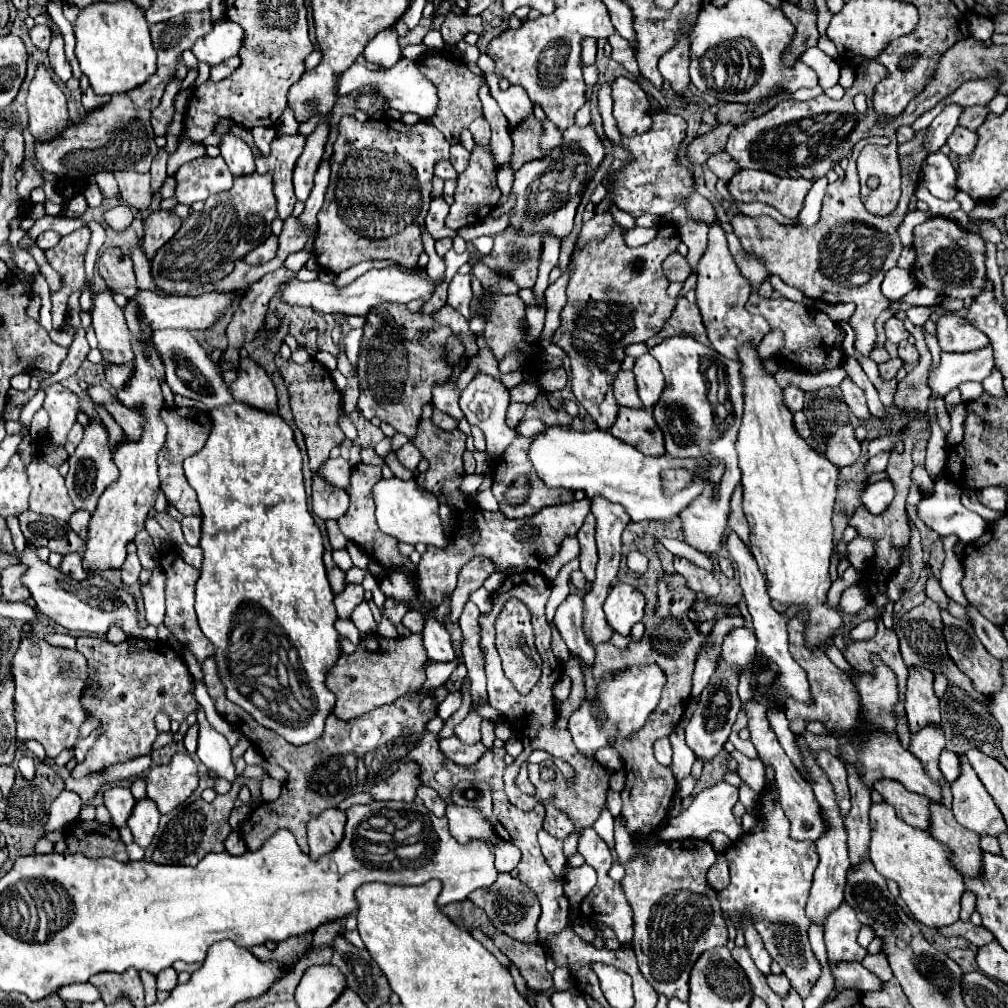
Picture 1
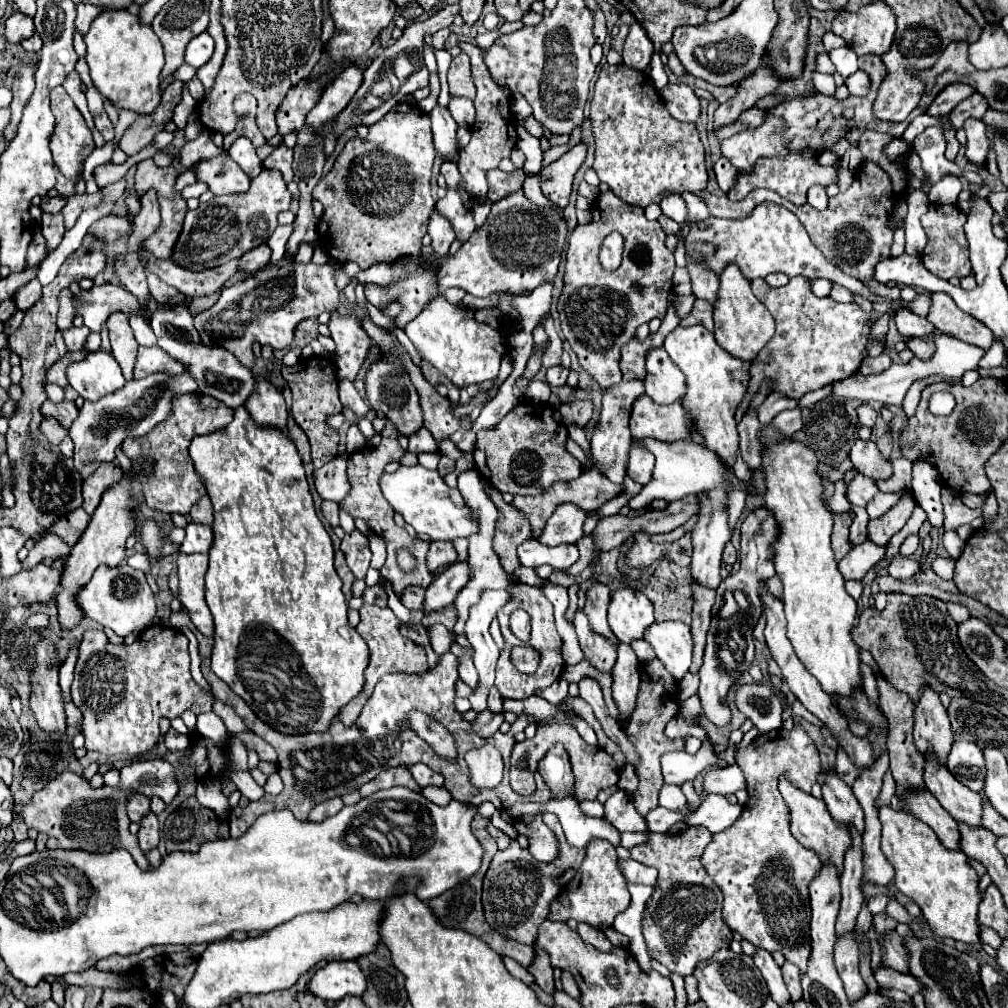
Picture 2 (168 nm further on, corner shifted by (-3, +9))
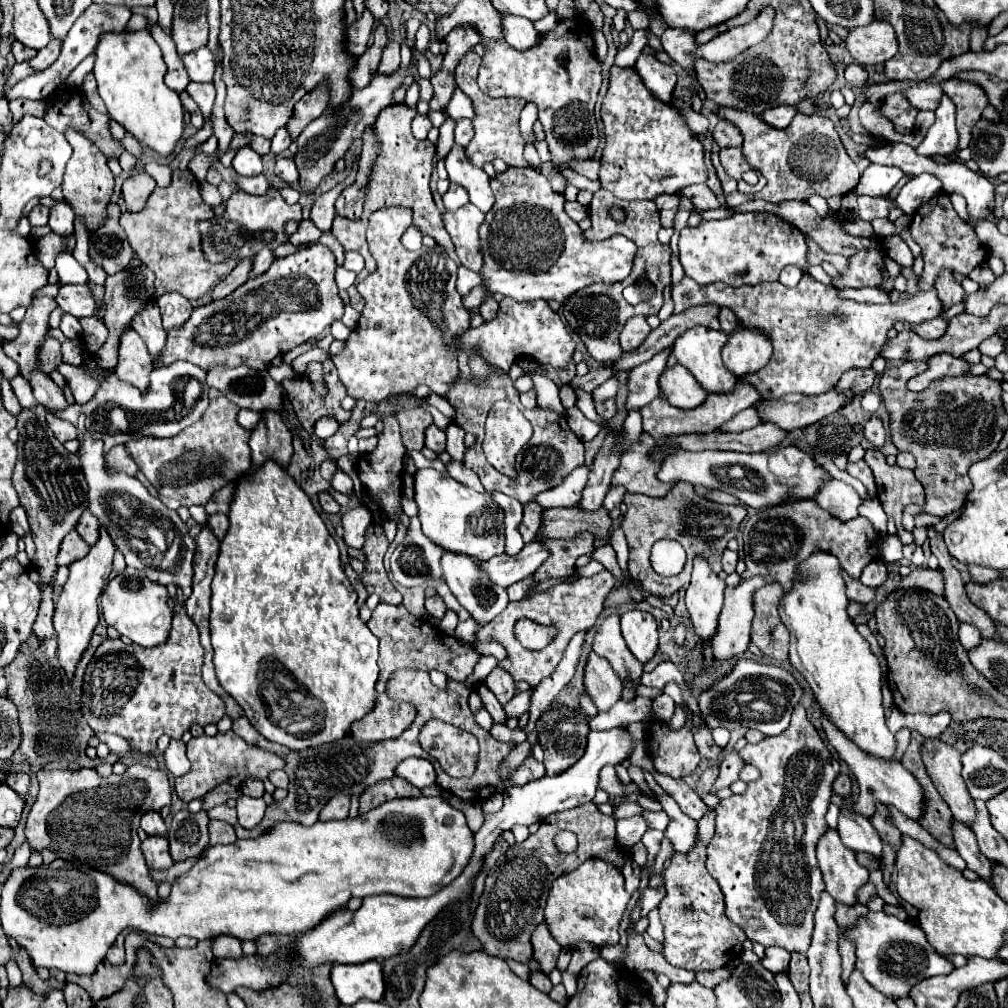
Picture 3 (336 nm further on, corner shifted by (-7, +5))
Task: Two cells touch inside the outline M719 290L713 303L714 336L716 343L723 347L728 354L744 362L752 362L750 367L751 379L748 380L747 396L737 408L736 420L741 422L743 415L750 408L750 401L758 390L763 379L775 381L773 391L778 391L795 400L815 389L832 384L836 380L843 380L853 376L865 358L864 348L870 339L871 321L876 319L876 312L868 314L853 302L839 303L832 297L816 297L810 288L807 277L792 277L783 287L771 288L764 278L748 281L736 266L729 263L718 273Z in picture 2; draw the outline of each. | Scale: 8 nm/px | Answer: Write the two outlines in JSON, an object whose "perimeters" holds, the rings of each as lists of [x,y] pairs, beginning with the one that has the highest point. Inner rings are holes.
{"perimeters":[[[[729,263],[718,273],[719,290],[713,303],[714,336],[716,343],[728,354],[744,362],[752,362],[758,353],[768,344],[775,332],[775,320],[767,307],[760,303],[752,293],[750,282],[736,266]]],[[[792,277],[783,287],[771,288],[764,278],[757,278],[750,281],[752,293],[757,300],[763,303],[775,320],[775,332],[773,337],[765,344],[765,347],[758,353],[757,358],[752,361],[750,367],[751,379],[748,380],[747,396],[744,396],[742,403],[737,408],[736,420],[741,422],[743,415],[750,408],[750,401],[758,390],[762,389],[759,385],[763,379],[775,381],[772,386],[773,391],[778,391],[787,395],[788,398],[795,400],[801,399],[803,395],[815,389],[822,388],[827,384],[832,384],[836,380],[843,380],[848,376],[853,376],[859,370],[859,366],[865,358],[864,348],[870,339],[872,330],[871,321],[876,319],[876,312],[868,314],[853,302],[852,304],[839,303],[832,297],[816,297],[810,288],[810,280],[807,277]]]]}

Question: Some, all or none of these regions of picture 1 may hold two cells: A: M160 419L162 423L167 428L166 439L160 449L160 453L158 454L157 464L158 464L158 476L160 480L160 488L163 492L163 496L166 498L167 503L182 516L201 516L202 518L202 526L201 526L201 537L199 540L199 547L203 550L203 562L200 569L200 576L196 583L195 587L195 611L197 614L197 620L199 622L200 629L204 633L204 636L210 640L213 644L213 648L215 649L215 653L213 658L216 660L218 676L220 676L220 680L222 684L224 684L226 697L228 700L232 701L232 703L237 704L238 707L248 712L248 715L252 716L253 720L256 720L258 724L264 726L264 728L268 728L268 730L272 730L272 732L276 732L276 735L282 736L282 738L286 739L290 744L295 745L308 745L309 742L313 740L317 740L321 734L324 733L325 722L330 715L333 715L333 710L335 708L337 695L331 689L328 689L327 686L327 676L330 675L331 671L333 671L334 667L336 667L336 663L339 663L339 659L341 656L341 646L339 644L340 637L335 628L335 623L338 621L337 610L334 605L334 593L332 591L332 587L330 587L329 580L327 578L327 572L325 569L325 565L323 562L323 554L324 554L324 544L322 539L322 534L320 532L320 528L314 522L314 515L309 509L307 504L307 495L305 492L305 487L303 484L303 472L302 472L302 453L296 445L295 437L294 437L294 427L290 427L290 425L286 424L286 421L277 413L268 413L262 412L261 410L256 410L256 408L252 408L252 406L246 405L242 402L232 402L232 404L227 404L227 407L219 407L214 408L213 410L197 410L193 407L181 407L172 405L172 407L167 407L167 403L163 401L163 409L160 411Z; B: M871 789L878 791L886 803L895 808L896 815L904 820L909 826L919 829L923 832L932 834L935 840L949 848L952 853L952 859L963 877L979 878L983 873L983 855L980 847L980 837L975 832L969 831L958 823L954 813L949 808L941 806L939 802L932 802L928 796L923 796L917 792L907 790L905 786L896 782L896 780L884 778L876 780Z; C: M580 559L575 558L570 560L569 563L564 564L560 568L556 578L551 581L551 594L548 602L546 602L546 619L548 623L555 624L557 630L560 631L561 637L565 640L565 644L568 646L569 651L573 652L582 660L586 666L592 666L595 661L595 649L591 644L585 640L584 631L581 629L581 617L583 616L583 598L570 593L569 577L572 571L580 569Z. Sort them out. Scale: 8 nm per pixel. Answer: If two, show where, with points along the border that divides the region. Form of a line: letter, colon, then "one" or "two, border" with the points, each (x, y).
A: two, border (209, 411), (212, 427), (205, 442), (182, 463), (186, 482), (196, 494), (201, 515)
B: two, border (932, 802), (930, 804), (929, 832)
C: two, border (570, 594), (555, 608), (553, 623)

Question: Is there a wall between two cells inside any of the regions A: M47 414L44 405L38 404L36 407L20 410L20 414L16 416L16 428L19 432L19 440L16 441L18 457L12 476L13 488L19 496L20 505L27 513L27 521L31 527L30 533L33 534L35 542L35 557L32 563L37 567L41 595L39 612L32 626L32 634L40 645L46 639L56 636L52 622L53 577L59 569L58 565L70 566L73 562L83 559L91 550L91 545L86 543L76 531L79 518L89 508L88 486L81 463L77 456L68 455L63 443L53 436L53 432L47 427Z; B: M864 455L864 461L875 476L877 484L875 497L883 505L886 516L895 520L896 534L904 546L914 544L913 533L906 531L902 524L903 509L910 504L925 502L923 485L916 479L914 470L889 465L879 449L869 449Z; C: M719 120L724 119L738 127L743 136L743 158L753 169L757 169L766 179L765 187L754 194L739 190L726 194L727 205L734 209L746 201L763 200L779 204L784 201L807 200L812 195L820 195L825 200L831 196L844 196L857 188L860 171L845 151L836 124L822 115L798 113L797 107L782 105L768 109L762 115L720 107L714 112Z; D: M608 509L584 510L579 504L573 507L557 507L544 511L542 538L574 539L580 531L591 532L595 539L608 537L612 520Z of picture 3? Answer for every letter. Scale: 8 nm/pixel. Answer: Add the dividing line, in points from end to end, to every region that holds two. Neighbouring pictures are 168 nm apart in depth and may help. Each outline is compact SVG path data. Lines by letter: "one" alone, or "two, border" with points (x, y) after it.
A: two, border (75, 530), (72, 529), (60, 542), (55, 560), (58, 564)
B: one
C: two, border (797, 112), (790, 120), (790, 123), (784, 128), (776, 128), (764, 121), (760, 116)
D: one

